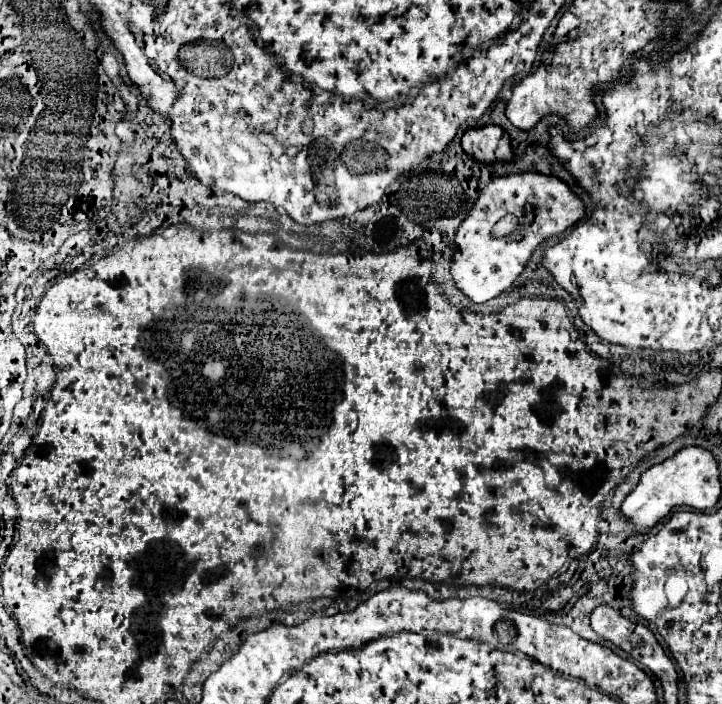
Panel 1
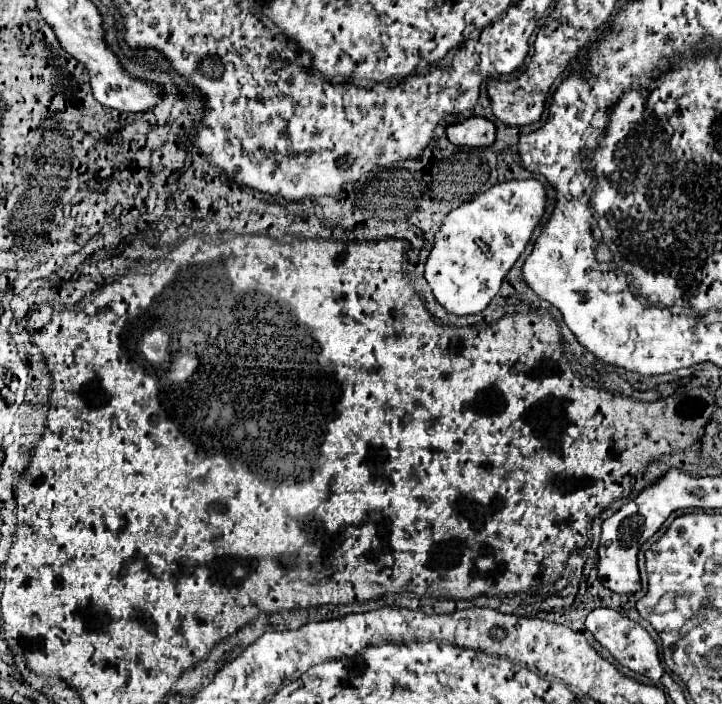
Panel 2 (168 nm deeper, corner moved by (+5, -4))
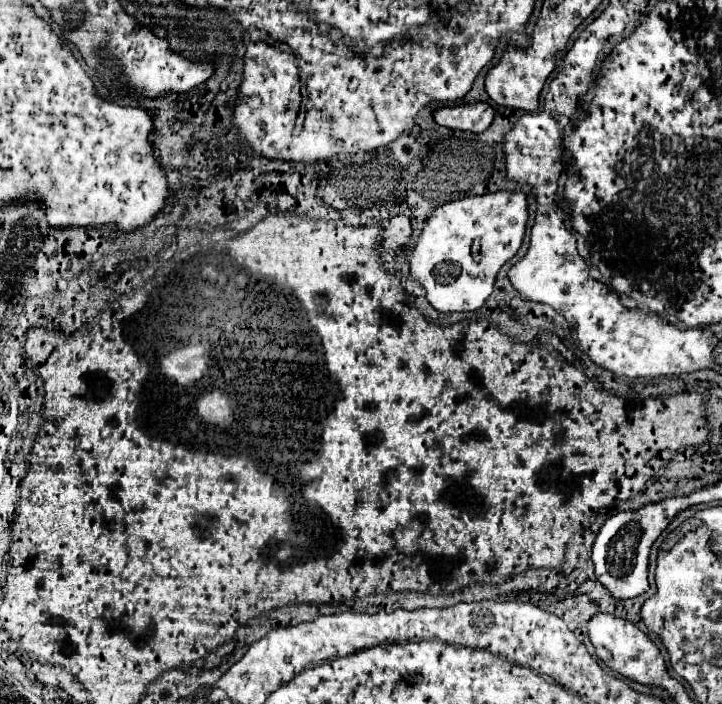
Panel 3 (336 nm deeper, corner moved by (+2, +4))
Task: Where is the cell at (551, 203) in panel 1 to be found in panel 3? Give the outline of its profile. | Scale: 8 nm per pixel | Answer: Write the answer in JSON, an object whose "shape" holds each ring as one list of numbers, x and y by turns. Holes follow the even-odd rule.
{"shape":[[496,191,482,197,464,197,444,203,426,219,410,257,410,275,426,289,428,303,438,313,476,311,494,289,496,273,512,259,526,231,526,195,520,191],[480,239,480,259,472,257,472,245]]}

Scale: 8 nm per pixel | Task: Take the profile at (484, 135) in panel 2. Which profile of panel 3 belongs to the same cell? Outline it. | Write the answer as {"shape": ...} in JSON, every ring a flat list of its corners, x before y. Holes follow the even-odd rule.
{"shape":[[466,103,466,105,436,109,432,117,438,125,444,125,448,129,482,133,492,123,494,109,488,103]]}

